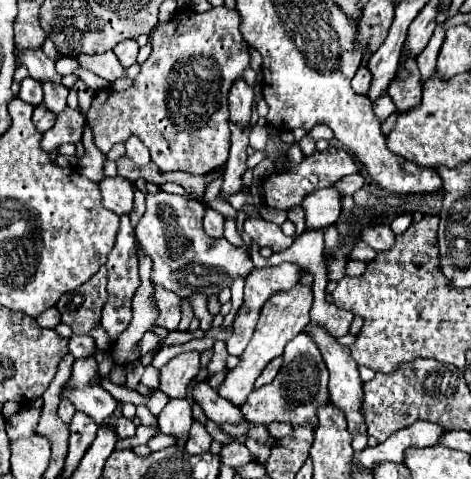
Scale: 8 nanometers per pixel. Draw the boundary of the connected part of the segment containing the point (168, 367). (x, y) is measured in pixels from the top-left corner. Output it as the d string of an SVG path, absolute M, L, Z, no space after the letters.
M198 351L176 355L160 369L160 391L172 399L184 399L188 395L186 387L198 375L198 371L200 371Z

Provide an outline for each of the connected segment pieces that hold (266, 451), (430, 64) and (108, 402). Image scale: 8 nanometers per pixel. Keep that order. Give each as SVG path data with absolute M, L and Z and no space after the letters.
M247 437L245 445L254 456L254 458L260 463L264 463L264 461L266 461L266 459L268 459L270 456L271 449L269 446L260 444L251 437Z
M438 25L436 31L434 31L434 35L432 35L432 39L430 39L430 43L428 43L428 47L416 57L418 67L420 67L420 73L422 73L422 81L426 81L432 75L430 71L436 69L436 55L440 51L442 41L444 41L444 31L446 29L442 25Z
M78 359L72 369L72 377L68 379L66 387L62 389L60 397L70 399L76 407L76 411L86 411L94 423L110 427L120 439L134 437L134 423L130 419L118 419L114 417L114 411L118 407L118 401L100 385L92 385L90 381L98 377L98 365L96 359Z

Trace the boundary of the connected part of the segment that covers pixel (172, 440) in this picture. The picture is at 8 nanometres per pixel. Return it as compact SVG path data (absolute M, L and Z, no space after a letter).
M156 433L150 441L148 441L148 447L152 451L160 451L164 447L170 447L170 445L176 445L178 443L178 437L176 435L166 435L166 433Z

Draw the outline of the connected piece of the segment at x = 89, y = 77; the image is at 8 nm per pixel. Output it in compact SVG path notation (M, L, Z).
M78 68L78 71L74 71L74 75L80 77L80 79L82 79L90 89L94 89L94 91L110 87L110 83L108 83L108 81L100 79L98 75L92 75L92 73L90 73L90 71L86 71L86 69Z

